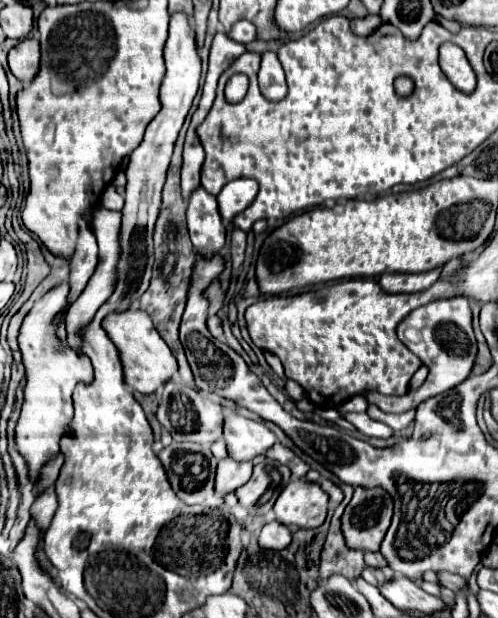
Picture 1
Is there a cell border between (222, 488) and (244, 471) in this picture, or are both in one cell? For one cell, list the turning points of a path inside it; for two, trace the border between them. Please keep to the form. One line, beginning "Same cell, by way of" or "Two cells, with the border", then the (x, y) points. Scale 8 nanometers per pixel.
Same cell, by way of (233, 482)

